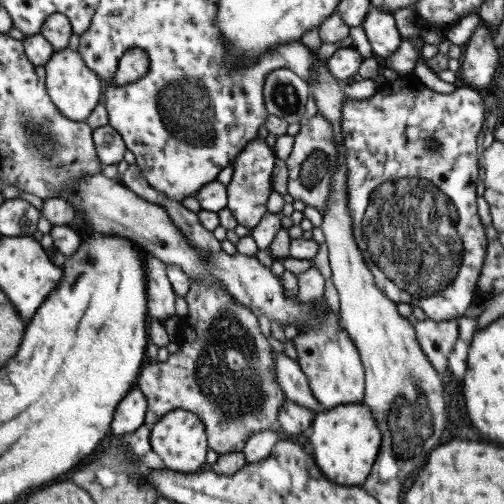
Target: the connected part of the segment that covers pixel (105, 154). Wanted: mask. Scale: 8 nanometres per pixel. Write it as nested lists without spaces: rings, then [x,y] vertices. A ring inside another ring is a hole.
[[[108,124],[92,129],[92,141],[101,166],[121,162],[126,146],[117,131]]]

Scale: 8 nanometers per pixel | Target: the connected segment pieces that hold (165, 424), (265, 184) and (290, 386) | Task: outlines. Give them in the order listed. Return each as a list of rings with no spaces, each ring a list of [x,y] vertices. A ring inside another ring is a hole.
[[[176,409],[166,413],[150,430],[151,451],[163,462],[165,469],[180,473],[195,473],[205,463],[206,434],[201,420],[195,414]]]
[[[255,137],[232,162],[232,177],[226,186],[226,207],[239,226],[253,228],[267,212],[266,200],[272,191],[272,172],[276,156],[264,139]]]
[[[272,352],[273,359],[275,359],[275,381],[283,391],[285,398],[312,410],[313,414],[319,413],[321,406],[313,398],[312,392],[307,385],[307,379],[305,379],[304,374],[300,371],[297,362],[287,358],[285,354]]]

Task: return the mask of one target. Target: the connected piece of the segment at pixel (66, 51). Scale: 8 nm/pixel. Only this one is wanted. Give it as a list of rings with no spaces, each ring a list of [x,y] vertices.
[[[65,47],[53,51],[44,64],[44,85],[46,93],[59,113],[72,121],[84,121],[95,105],[101,101],[100,80],[85,66],[81,55],[76,50]]]

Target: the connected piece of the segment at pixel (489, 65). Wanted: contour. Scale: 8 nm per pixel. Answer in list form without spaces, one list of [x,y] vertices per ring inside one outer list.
[[[479,21],[468,40],[463,45],[459,64],[465,85],[480,90],[494,79],[498,66],[497,49],[493,45],[493,32]]]

